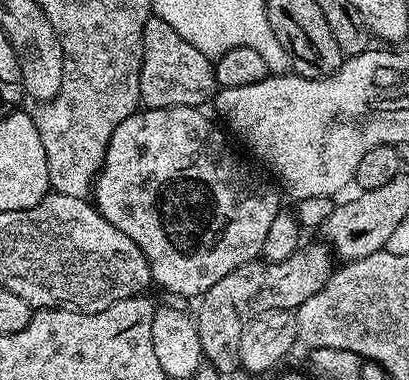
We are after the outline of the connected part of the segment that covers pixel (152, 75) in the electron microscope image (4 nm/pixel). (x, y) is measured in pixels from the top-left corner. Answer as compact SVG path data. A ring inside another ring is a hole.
M149 16L142 34L140 104L144 108L200 108L218 91L213 61L202 50L194 50L162 18Z

